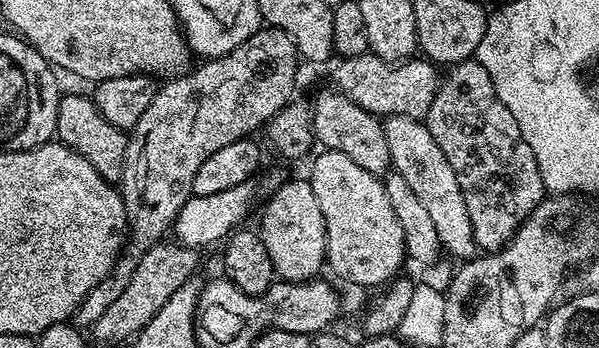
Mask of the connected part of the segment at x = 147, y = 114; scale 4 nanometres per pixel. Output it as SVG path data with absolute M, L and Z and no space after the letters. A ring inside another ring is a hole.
M262 27L226 57L205 59L200 64L198 69L190 68L180 77L166 80L158 88L155 99L151 99L151 107L143 111L143 119L128 134L127 155L119 182L127 222L125 248L112 273L91 287L73 314L74 326L92 327L107 314L111 303L126 290L143 255L166 240L179 211L193 196L195 174L203 159L227 147L227 143L252 138L253 132L268 125L294 96L299 58L295 43L282 29Z

